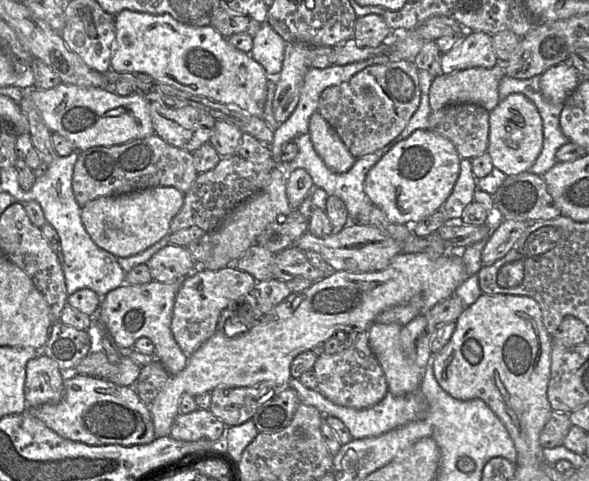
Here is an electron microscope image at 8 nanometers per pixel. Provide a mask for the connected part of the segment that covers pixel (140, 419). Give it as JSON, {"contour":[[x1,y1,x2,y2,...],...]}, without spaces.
{"contour":[[61,370,61,372,64,378,64,392,61,401,57,404,44,404,27,409,59,436,91,446,145,445,156,439,149,407,140,400,133,387,119,386,105,379,79,375,74,370]]}

